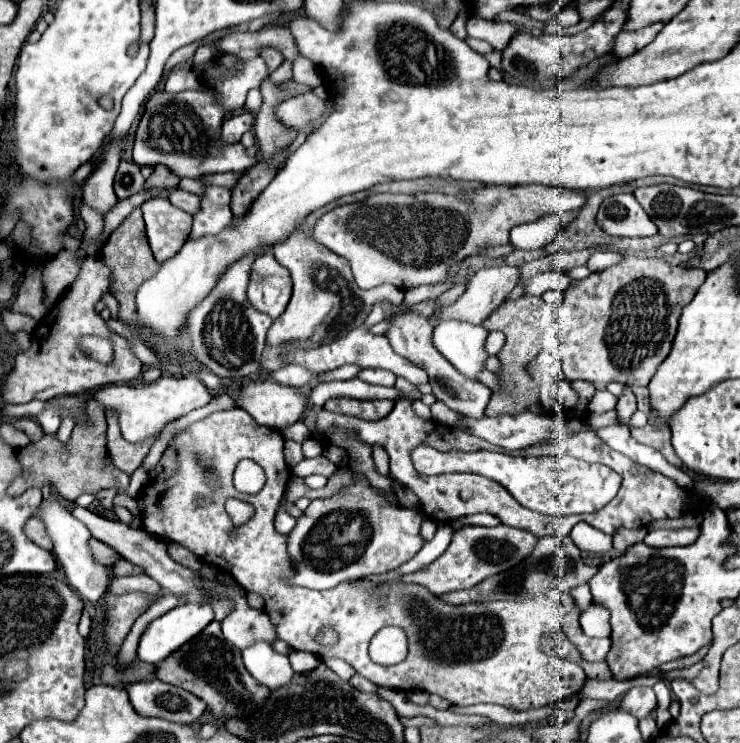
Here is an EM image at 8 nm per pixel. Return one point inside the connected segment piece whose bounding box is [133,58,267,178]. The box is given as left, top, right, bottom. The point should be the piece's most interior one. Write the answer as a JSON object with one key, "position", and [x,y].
{"position":[196,115]}

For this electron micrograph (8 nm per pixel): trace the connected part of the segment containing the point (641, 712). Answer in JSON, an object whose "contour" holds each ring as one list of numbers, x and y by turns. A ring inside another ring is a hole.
{"contour":[[635,686,635,688,631,688,623,696,623,700,619,702,621,710,627,710,627,712,631,712,637,718,649,716,655,710,655,706,657,706,655,692,653,692,653,688,647,688,647,686]]}

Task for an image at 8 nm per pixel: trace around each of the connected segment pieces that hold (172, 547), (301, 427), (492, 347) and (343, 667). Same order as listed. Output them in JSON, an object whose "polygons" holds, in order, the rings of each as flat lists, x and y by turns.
{"polygons":[[[169,542,167,544,169,548,169,556,179,562,179,564,185,564,185,568,193,568,193,570,199,570,201,568,201,560,197,560,197,556,193,556,193,552,189,552,185,546,177,544,177,542]],[[298,421,295,424,288,426,282,431,282,435,286,439,291,439,293,441,302,443,308,439,311,435,311,432,303,423,303,421]],[[491,332,491,334,487,336,487,340,485,340,485,350,487,350,489,356,495,356,495,354,503,348,503,344,505,344,503,332]],[[327,658,327,660,323,660,337,676,341,676,343,680,351,680,351,676,355,676,355,670,349,666,349,664,345,664,343,660,339,660,339,658]]]}

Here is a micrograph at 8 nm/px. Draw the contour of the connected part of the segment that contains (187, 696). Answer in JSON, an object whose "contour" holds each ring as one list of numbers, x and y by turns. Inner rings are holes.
{"contour":[[159,678,127,686,129,700,141,716,157,716,177,724,193,724,205,712,203,702,191,692,165,684]]}

